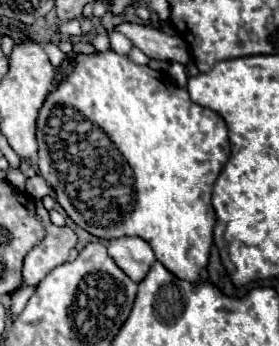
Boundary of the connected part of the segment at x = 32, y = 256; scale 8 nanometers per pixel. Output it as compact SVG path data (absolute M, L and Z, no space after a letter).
M36 200L36 214L46 226L46 238L26 254L22 266L22 284L18 286L18 290L26 286L36 286L52 268L64 264L70 250L76 246L74 230L70 230L68 226L54 226L40 200Z

